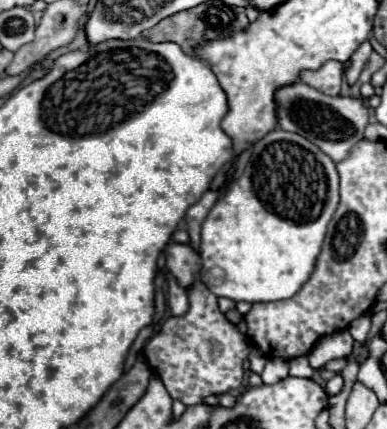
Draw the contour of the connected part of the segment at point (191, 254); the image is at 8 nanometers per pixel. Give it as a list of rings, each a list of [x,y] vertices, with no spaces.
[[[173,241],[163,249],[163,255],[167,261],[167,269],[175,275],[179,285],[189,287],[201,269],[199,255],[189,245],[173,243]]]

